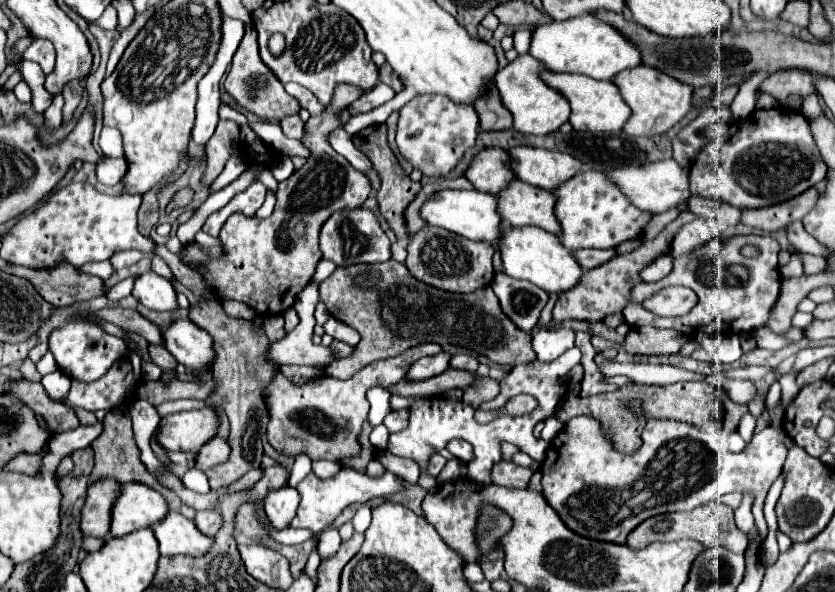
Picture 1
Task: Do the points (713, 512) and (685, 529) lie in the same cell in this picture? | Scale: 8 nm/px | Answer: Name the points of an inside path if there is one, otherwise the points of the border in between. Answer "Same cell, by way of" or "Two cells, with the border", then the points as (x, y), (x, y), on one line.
Same cell, by way of (701, 524)

